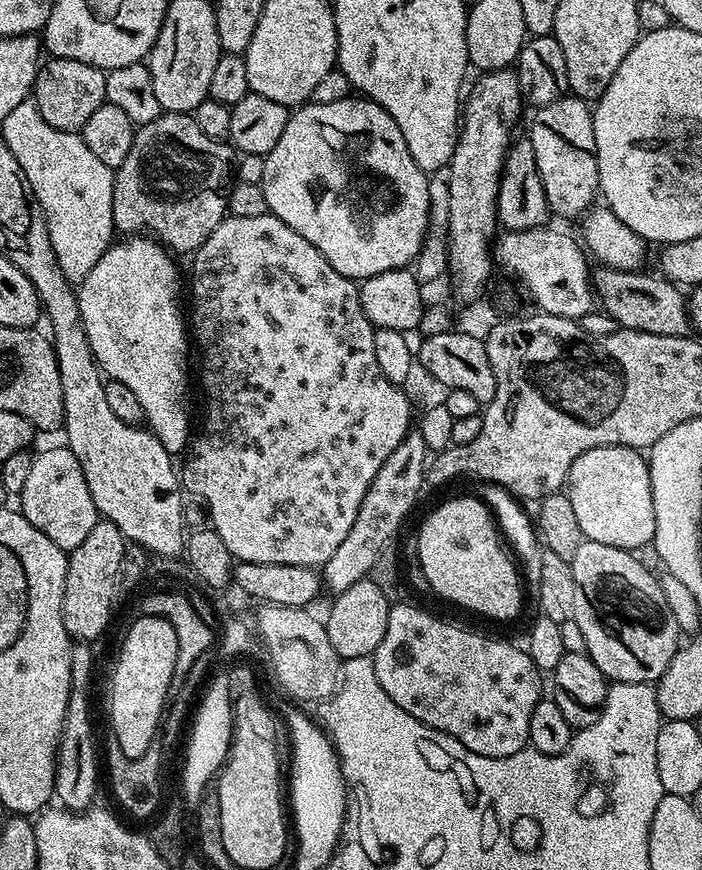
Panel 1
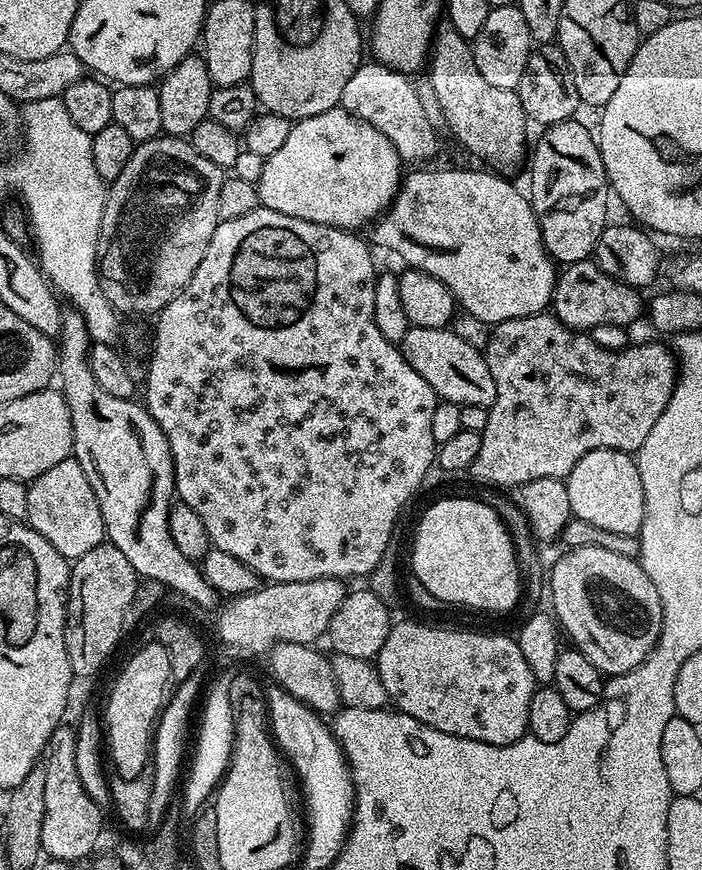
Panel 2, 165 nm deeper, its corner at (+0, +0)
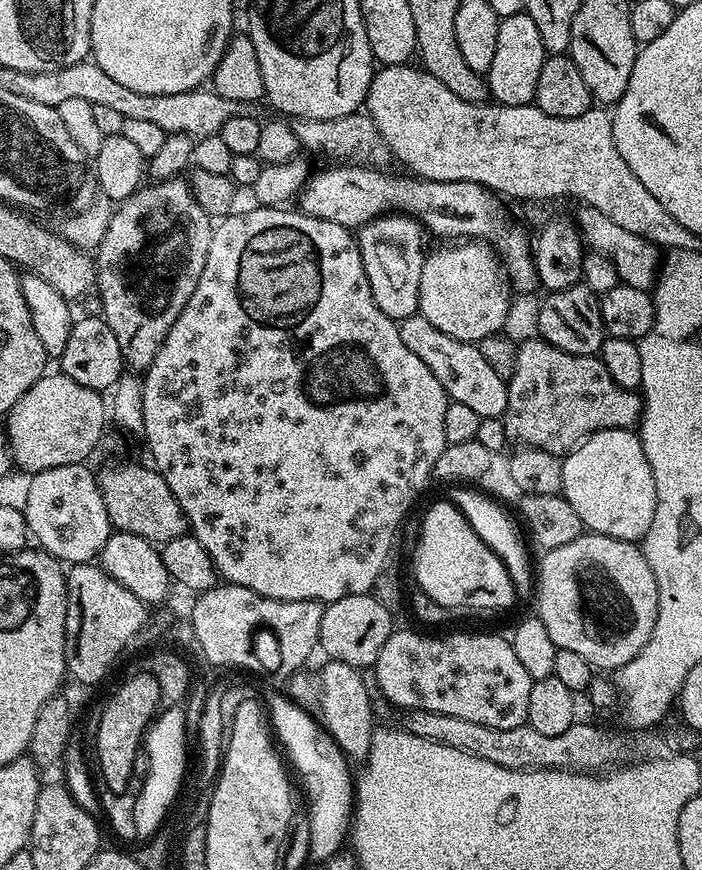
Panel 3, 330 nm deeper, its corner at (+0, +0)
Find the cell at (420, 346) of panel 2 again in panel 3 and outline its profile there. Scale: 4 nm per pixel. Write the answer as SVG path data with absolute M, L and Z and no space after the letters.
M419 314L399 321L402 342L416 357L426 362L430 374L442 382L442 390L451 402L462 402L470 406L481 416L503 417L508 405L508 385L506 380L498 376L497 371L486 362L476 344L467 344L458 338L450 338L450 334L442 334L438 326L430 326L426 318Z

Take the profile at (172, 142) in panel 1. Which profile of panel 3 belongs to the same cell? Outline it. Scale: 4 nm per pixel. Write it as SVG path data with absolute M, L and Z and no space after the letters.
M184 178L157 180L142 186L113 211L106 234L94 252L96 288L102 318L110 330L114 330L114 338L118 338L118 346L122 346L124 363L133 373L148 371L154 358L158 358L158 350L162 350L162 342L166 342L170 326L178 322L178 314L182 314L186 302L190 302L206 266L213 227L213 217L198 206L198 198L194 198Z

